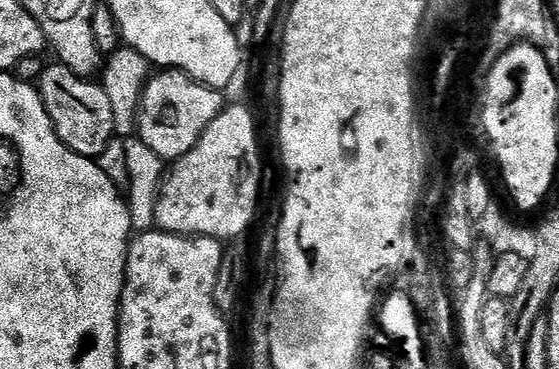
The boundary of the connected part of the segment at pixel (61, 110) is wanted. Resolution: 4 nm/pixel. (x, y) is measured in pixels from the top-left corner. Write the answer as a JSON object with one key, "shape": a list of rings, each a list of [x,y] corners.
{"shape":[[[57,61],[46,66],[39,80],[39,94],[47,113],[53,122],[55,133],[75,153],[94,161],[100,160],[101,154],[115,139],[115,109],[111,109],[111,97],[107,97],[104,86],[100,82],[84,75],[77,75]]]}

